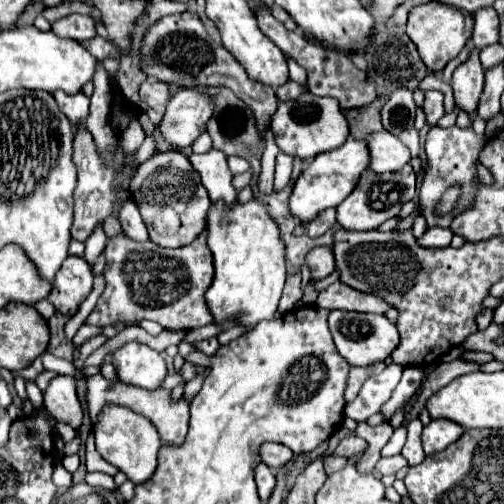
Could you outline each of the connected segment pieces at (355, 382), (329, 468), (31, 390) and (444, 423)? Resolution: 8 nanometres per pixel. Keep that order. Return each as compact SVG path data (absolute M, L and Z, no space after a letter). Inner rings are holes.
M376 362L376 364L370 364L370 366L352 366L352 368L350 368L348 382L346 382L346 400L348 400L348 402L356 398L356 394L358 394L360 388L362 388L362 384L366 382L366 378L372 376L372 372L374 372L376 368L384 370L386 364L384 364L384 362Z
M328 454L326 458L324 458L324 468L326 468L326 472L330 474L330 472L334 472L334 470L338 470L338 468L344 468L346 466L346 460L342 458L342 456L334 456L334 454Z
M26 382L26 392L28 392L28 398L30 398L32 406L36 408L36 412L42 412L42 392L40 392L40 388L34 382Z
M432 420L428 426L422 430L422 446L426 454L434 454L444 450L448 444L458 440L462 436L464 428L458 428L458 424L450 420Z

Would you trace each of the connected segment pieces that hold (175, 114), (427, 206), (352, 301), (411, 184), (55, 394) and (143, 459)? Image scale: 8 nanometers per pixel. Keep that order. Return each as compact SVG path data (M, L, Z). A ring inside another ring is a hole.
M182 88L172 96L160 122L160 132L170 144L184 148L192 144L202 130L206 130L206 122L212 112L214 98L210 94L194 88Z
M432 126L428 136L426 136L426 144L424 144L424 150L426 150L426 156L428 156L428 168L424 170L424 180L422 180L422 188L420 188L420 204L424 206L424 218L428 222L428 228L432 226L444 226L448 228L450 226L450 220L454 218L454 212L462 208L466 208L468 200L474 198L474 186L472 186L472 178L476 176L476 158L482 150L482 140L484 136L476 136L472 132L472 128L468 130L462 130L458 126L452 126L452 128L438 128L438 126ZM452 186L460 186L460 198L454 206L454 210L450 214L444 214L444 216L438 216L436 214L436 206L442 198L442 194L452 188Z
M334 282L326 290L318 294L316 300L318 306L326 310L354 310L354 312L366 312L366 314L386 314L390 310L390 304L384 300L378 300L378 296L368 296L364 292L356 292L354 288Z
M410 164L404 166L400 172L386 172L386 174L376 174L376 172L366 172L362 174L362 180L358 182L358 188L336 208L338 210L338 224L346 230L374 230L382 222L394 218L400 214L402 204L412 200L416 194L416 174Z
M56 376L50 380L48 388L44 390L44 406L46 410L64 424L72 428L80 428L82 424L82 404L76 396L76 382L72 376Z
M106 404L94 422L92 434L96 438L96 450L102 454L102 458L122 470L134 484L142 484L154 474L154 468L158 464L156 456L162 442L156 428L146 416L136 414L126 406Z

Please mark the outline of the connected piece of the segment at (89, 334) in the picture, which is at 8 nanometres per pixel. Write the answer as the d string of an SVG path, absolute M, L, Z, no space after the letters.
M82 324L80 326L80 330L76 332L76 336L74 336L74 344L78 342L78 346L82 344L82 342L86 342L86 340L90 340L90 338L94 338L94 336L98 336L98 334L102 334L102 328L94 328L94 326L86 326L86 324Z

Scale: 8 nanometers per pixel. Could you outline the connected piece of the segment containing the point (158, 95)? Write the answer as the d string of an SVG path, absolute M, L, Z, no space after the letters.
M146 80L140 86L140 98L154 110L162 110L166 108L168 100L170 100L170 86L160 82L160 80Z

